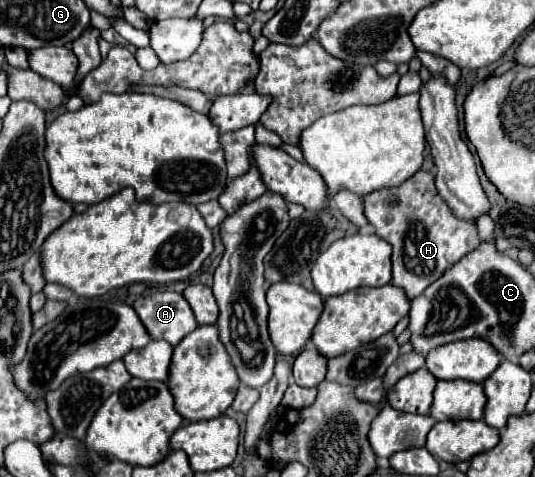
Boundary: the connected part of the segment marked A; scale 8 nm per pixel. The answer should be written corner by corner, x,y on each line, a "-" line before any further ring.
157,291
149,297
137,299
133,309
137,311
151,339
165,339
173,347
185,335
197,329
193,311
181,293

